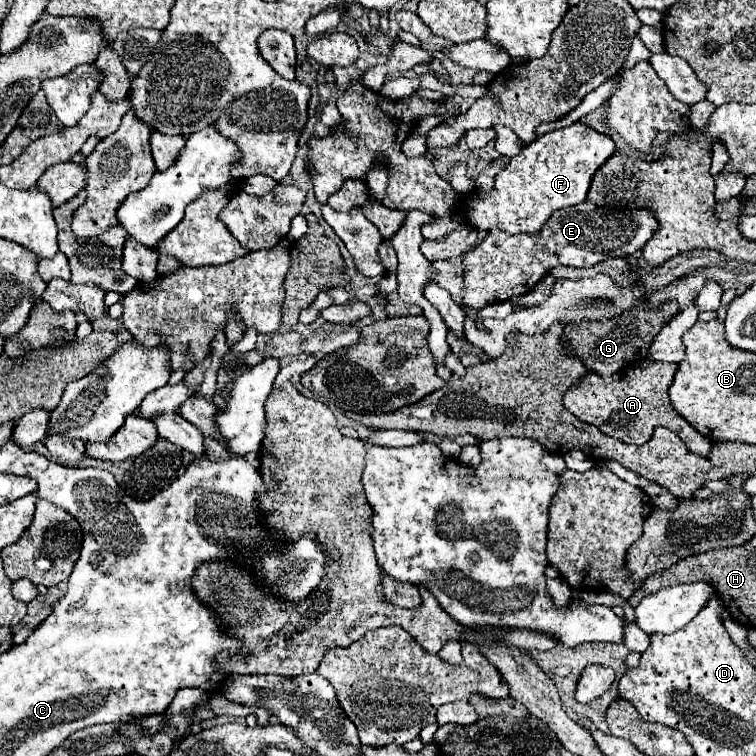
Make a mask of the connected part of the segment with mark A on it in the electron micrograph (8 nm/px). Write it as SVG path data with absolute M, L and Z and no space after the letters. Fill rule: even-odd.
M638 362L630 368L624 368L612 376L598 376L588 372L582 382L570 388L564 396L564 406L586 424L600 428L606 436L612 436L626 444L644 444L652 438L656 426L666 426L676 432L690 452L698 456L710 454L710 440L696 432L670 404L668 388L674 380L678 364L662 364L662 362Z

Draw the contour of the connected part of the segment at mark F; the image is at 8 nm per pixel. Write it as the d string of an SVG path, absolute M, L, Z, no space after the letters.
M584 122L542 134L516 154L510 164L496 176L494 190L488 194L472 192L460 200L458 208L466 210L470 224L478 230L504 230L510 234L538 232L552 212L586 200L594 172L614 154L614 140Z

